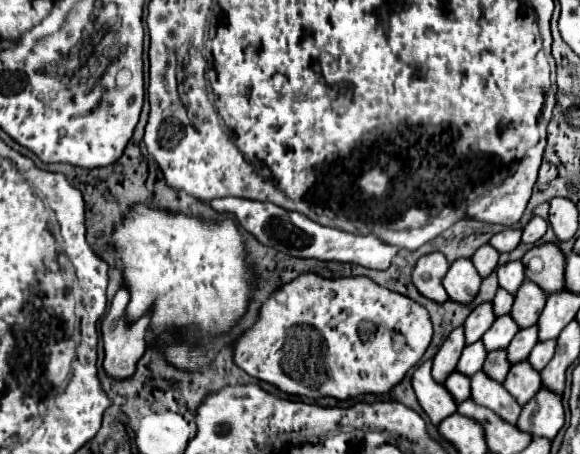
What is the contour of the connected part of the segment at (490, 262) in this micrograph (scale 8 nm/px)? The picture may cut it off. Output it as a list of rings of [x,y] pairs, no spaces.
[[[484,244],[474,252],[472,262],[474,262],[474,266],[482,278],[486,278],[492,270],[496,270],[498,256],[500,256],[500,252],[496,248],[492,248],[490,244]]]

